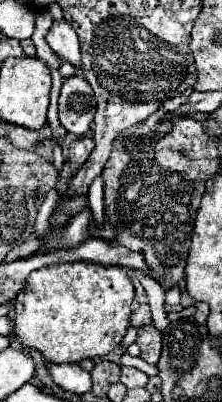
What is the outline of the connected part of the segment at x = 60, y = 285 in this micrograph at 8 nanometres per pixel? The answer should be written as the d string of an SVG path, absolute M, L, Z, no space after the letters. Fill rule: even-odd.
M72 262L72 264L56 264L34 270L20 294L16 296L16 334L18 338L44 354L44 358L52 364L64 362L80 362L86 358L106 356L112 352L124 338L130 326L134 302L134 286L126 270L122 268L104 268L90 262Z

